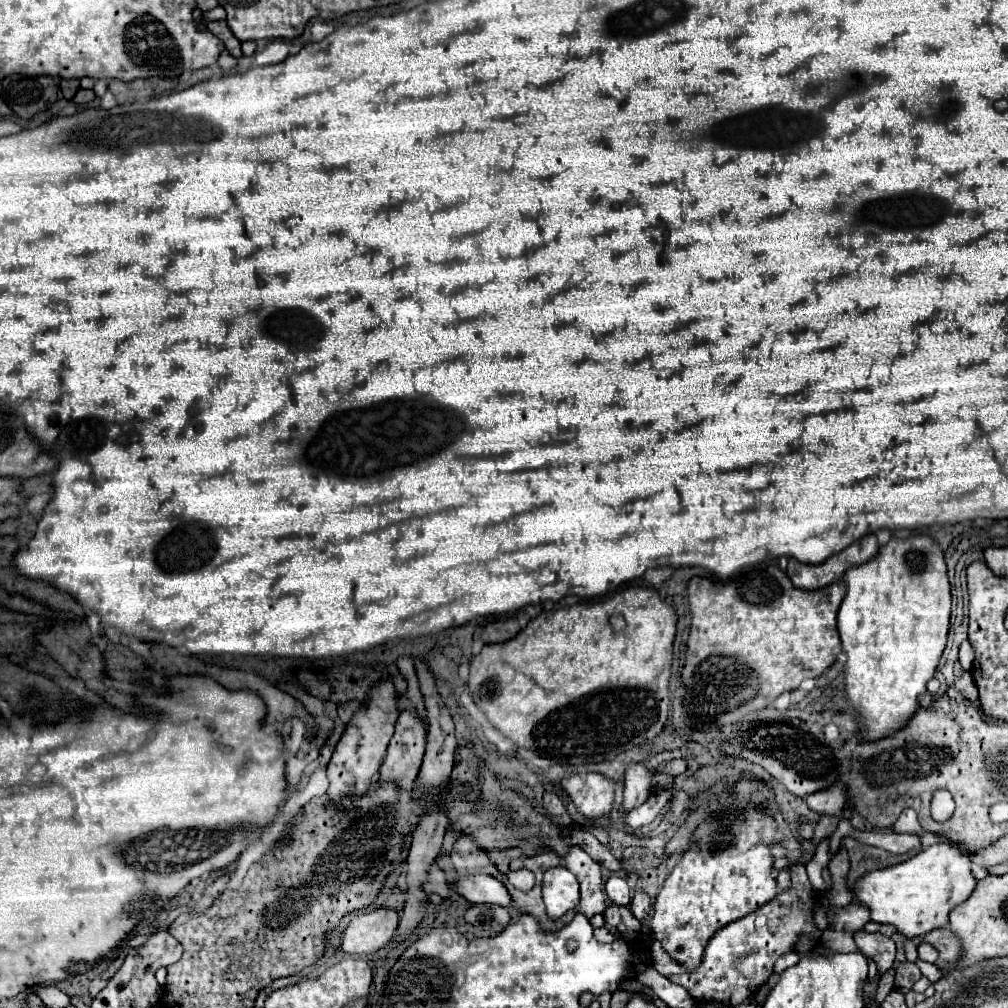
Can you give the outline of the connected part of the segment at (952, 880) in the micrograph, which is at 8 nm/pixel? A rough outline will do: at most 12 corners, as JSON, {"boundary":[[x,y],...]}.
{"boundary":[[936,843],[870,871],[870,919],[914,939],[948,925],[976,887],[972,863]]}

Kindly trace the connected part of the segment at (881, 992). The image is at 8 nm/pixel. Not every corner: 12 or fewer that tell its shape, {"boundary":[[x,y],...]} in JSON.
{"boundary":[[894,969],[882,975],[878,993],[878,1003],[894,989]]}

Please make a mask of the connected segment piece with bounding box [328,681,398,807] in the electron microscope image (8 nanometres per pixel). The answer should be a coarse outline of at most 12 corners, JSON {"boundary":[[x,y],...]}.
{"boundary":[[382,681],[352,717],[330,763],[328,799],[374,783],[398,707]]}

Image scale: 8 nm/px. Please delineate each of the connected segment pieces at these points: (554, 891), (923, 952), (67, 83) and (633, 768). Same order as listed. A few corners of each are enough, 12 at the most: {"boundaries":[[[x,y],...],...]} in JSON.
{"boundaries":[[[564,867],[544,873],[542,899],[550,919],[576,909],[576,877]],[[928,943],[918,945],[918,959],[934,963],[938,952]],[[62,79],[60,89],[66,99],[72,99],[80,89],[78,79]],[[642,763],[624,771],[622,811],[642,805],[652,787],[652,773]]]}

